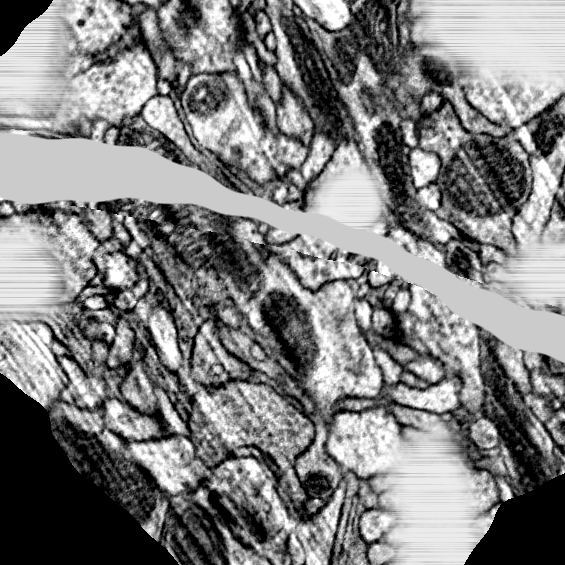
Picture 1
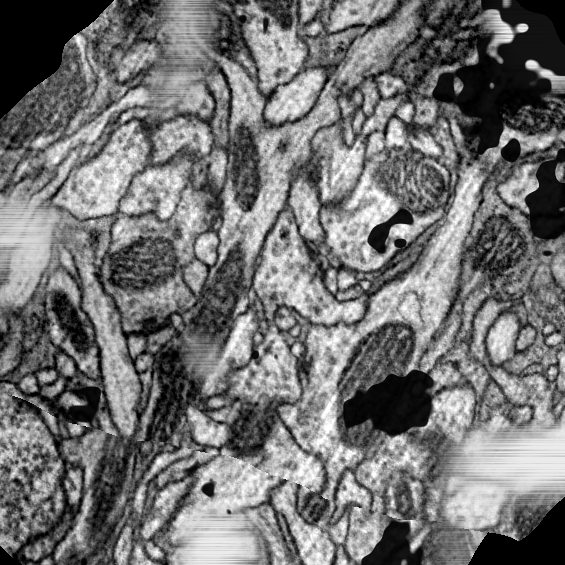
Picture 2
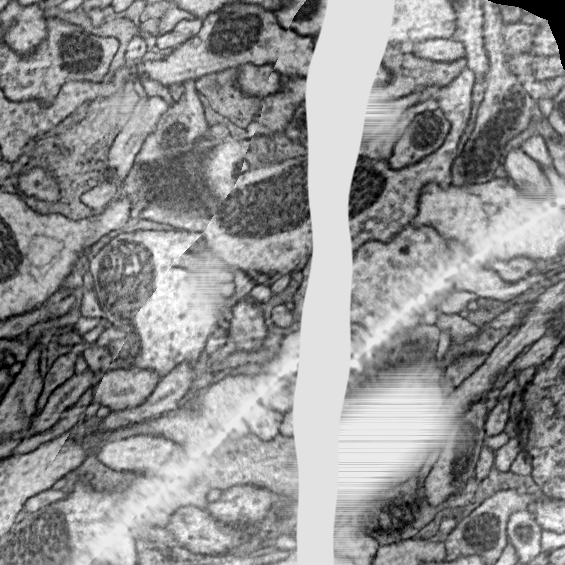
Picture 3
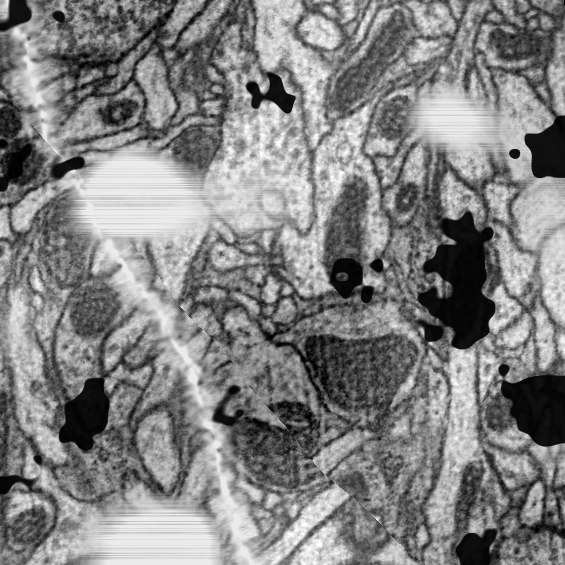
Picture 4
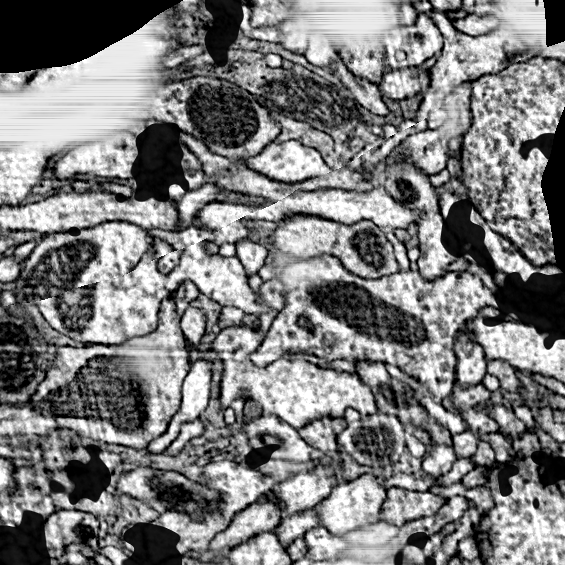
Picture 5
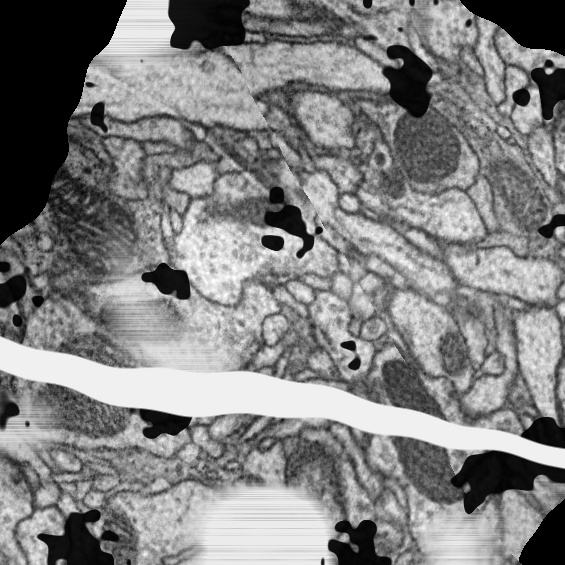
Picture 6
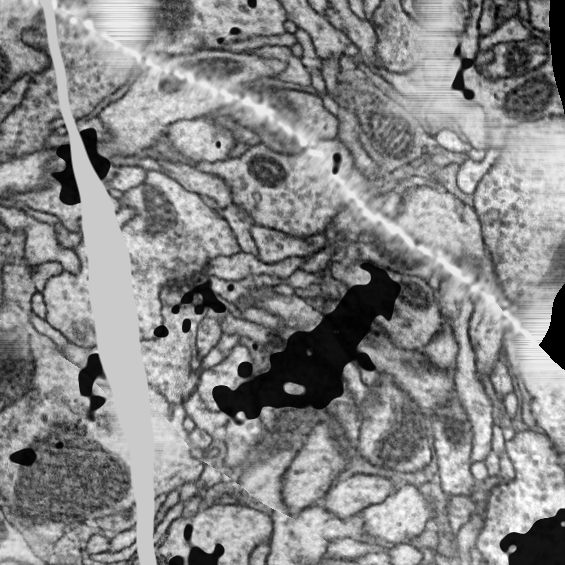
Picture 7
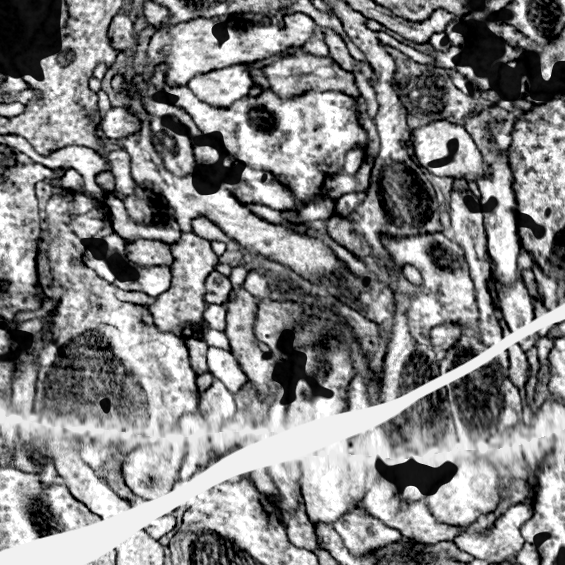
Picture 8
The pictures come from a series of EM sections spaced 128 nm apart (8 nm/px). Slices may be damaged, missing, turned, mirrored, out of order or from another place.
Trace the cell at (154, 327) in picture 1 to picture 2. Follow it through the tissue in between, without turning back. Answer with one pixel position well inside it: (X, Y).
(501, 337)

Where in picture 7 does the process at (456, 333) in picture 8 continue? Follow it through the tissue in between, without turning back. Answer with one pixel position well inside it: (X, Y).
(443, 351)

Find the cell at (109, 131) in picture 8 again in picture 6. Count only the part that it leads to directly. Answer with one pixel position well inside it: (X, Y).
(275, 119)

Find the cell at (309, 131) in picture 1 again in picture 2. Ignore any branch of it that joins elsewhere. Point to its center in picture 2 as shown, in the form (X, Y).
(339, 168)

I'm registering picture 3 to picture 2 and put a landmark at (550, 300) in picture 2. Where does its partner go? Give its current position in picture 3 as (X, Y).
(110, 96)

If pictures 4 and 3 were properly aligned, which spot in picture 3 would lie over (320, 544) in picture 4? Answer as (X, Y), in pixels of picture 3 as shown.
(39, 276)

